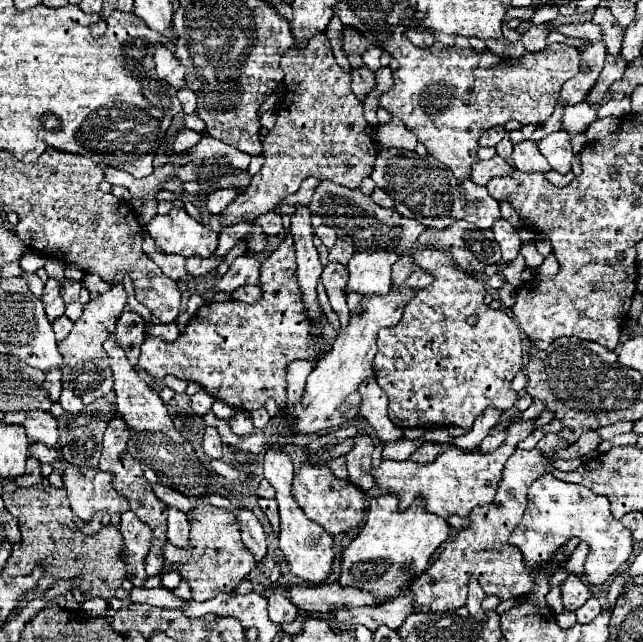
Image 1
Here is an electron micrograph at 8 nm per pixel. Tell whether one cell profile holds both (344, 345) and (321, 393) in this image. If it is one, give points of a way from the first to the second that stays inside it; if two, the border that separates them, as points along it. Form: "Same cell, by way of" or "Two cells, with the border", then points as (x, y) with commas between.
Same cell, by way of (341, 377)

